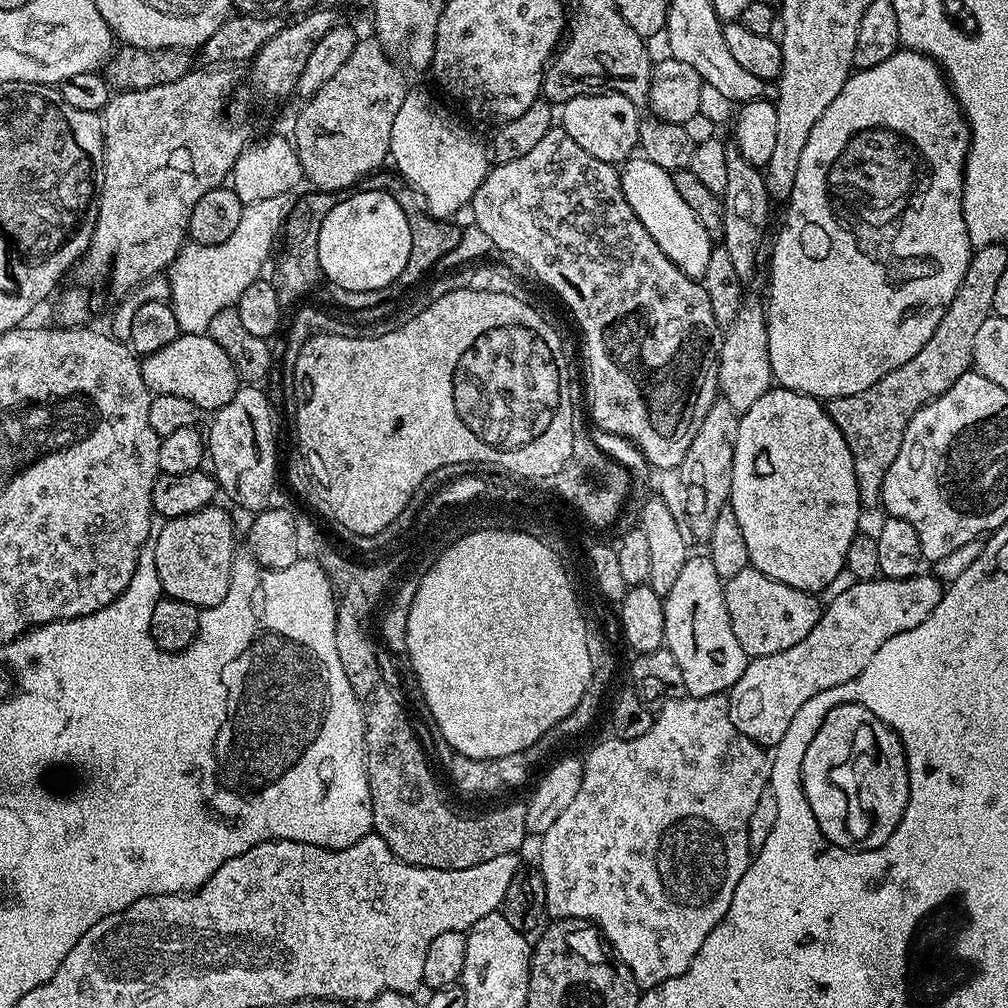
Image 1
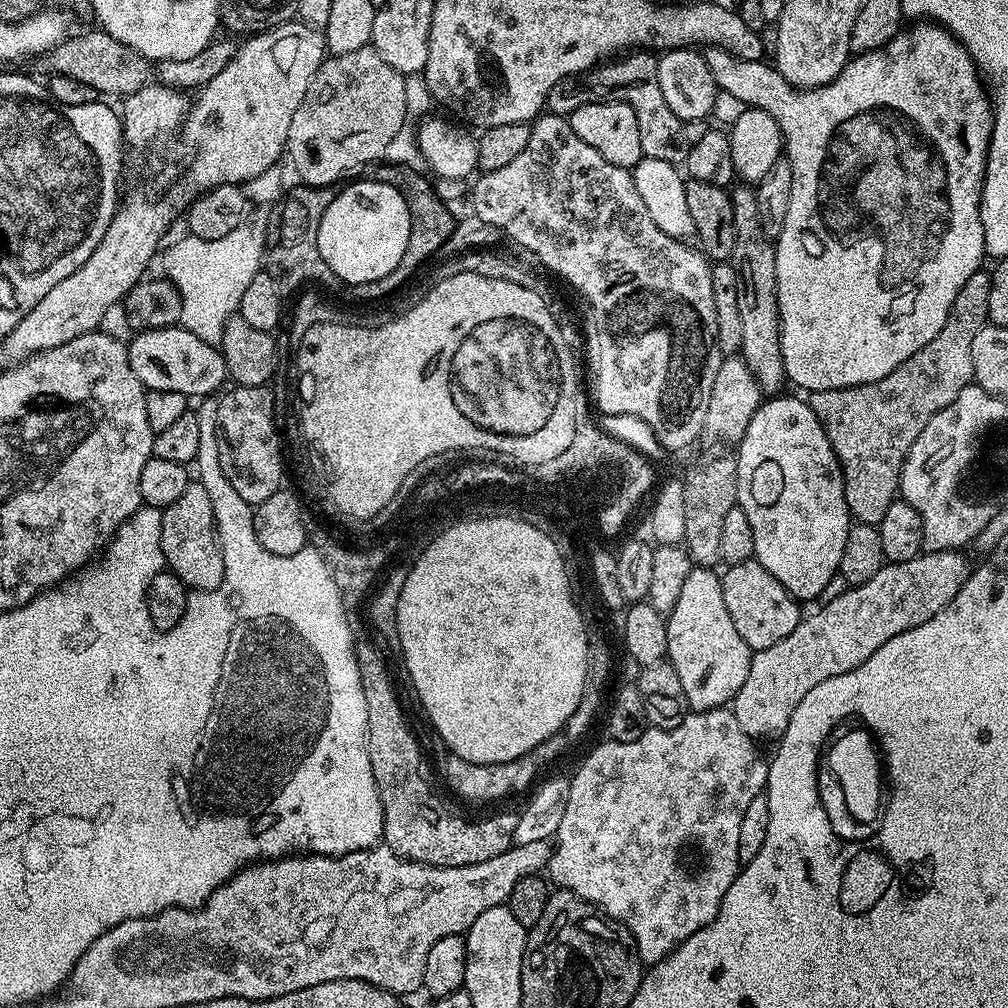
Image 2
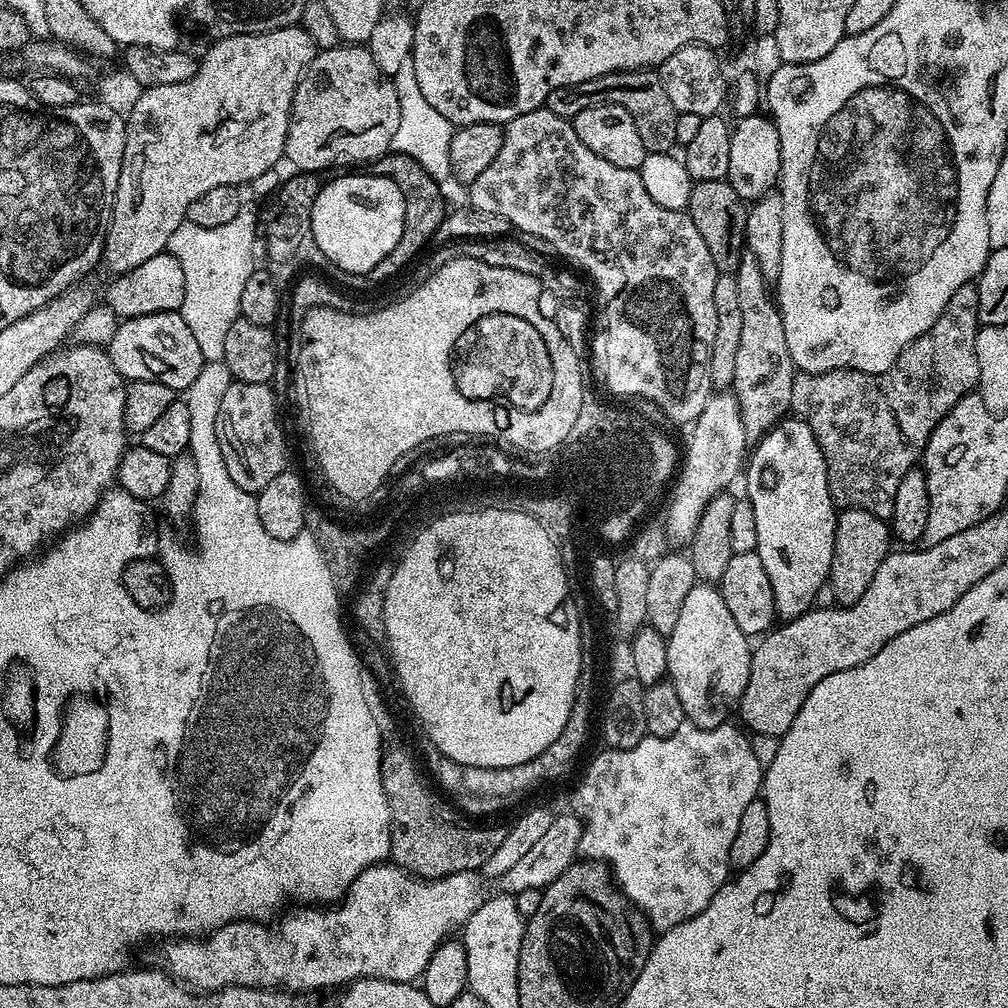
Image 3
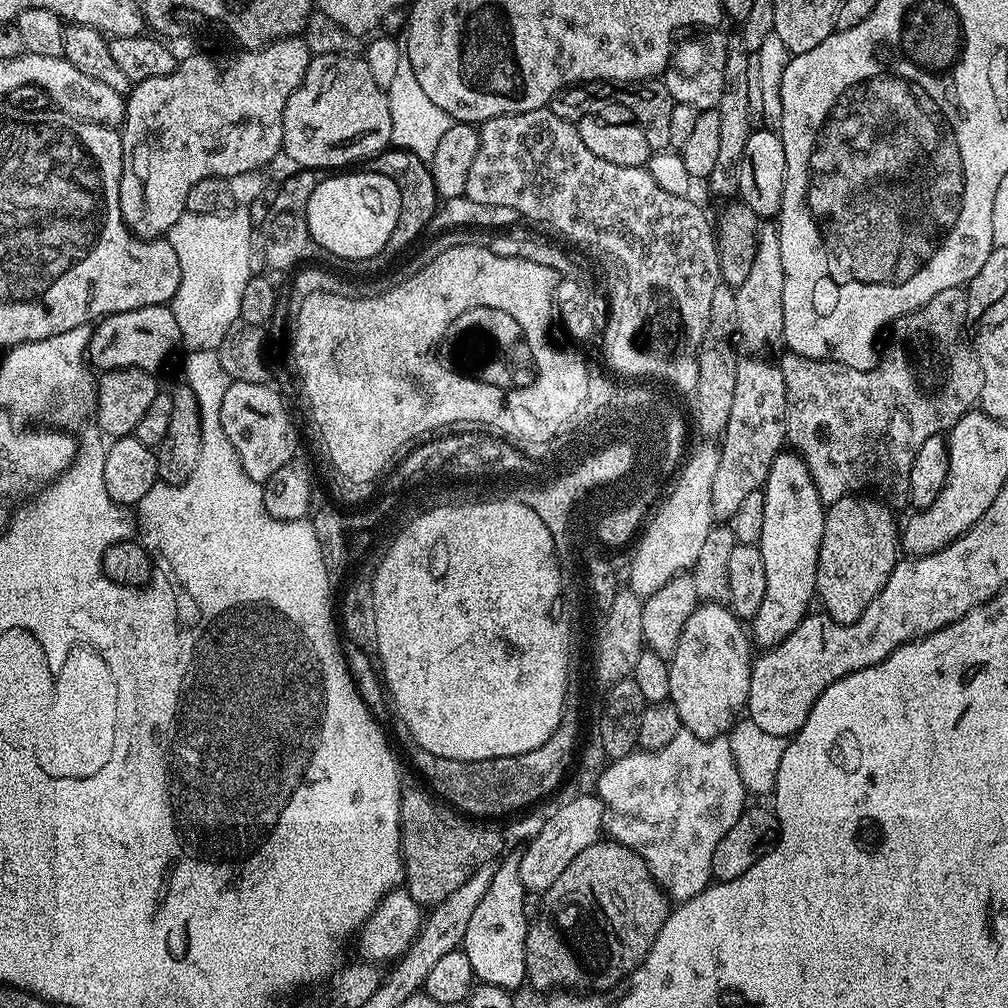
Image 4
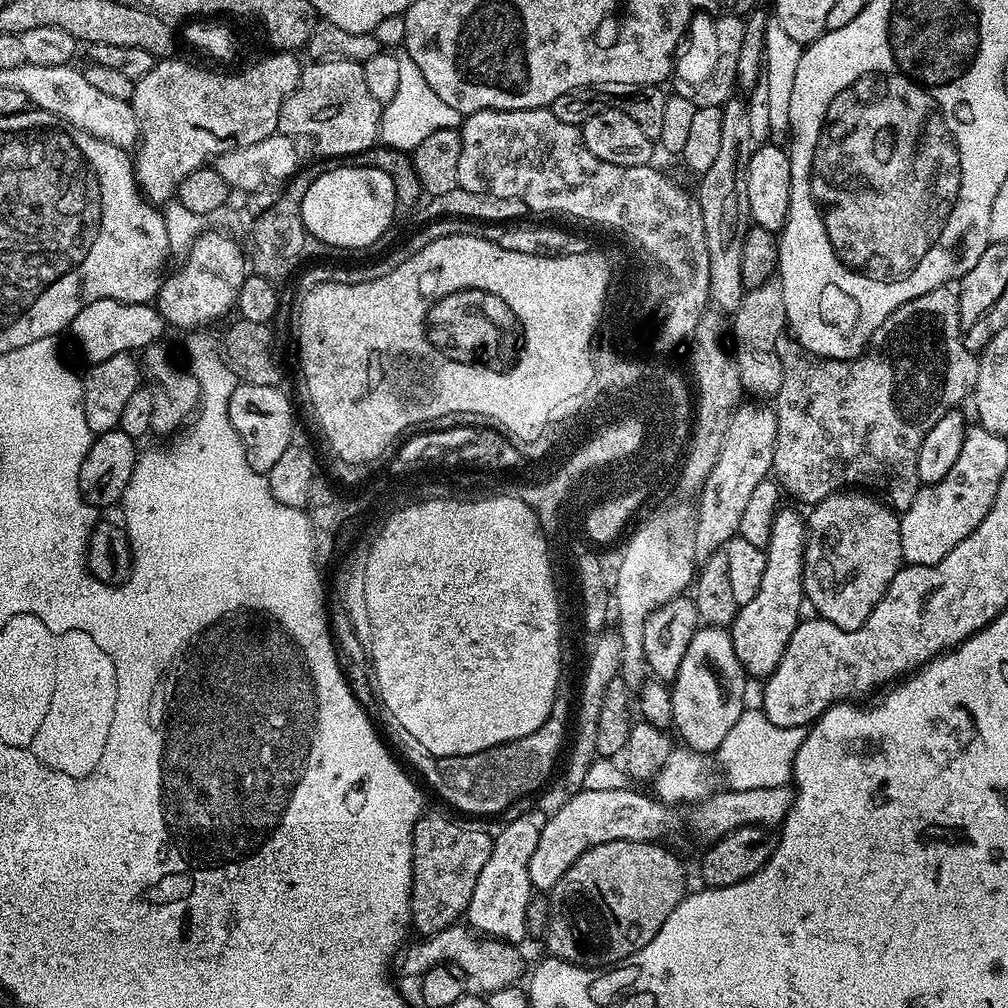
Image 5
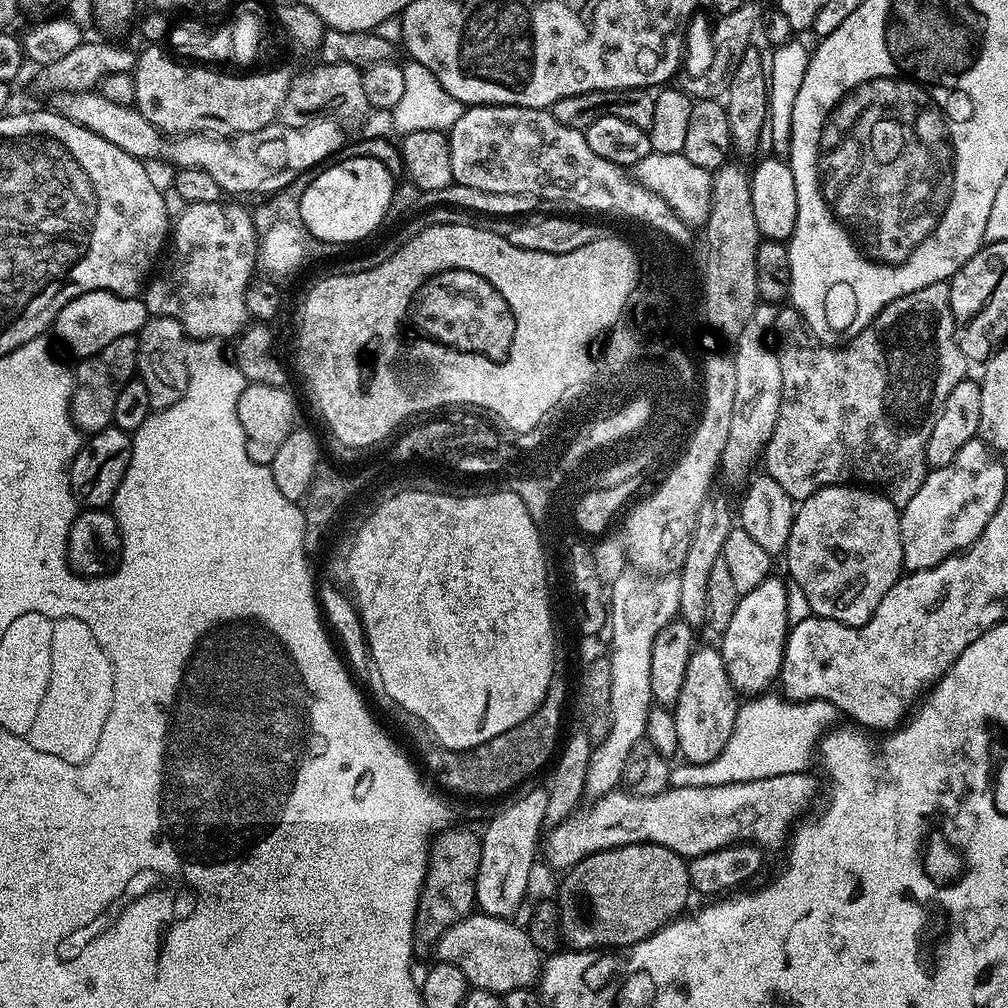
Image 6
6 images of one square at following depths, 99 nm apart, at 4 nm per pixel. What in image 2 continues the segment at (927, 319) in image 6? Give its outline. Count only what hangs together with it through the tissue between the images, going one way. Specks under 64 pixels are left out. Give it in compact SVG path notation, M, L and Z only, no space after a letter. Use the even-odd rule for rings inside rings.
M981 270L970 274L966 286L958 290L958 298L954 298L954 306L950 306L950 314L946 318L946 326L918 350L898 370L886 374L886 378L878 378L873 384L859 384L853 388L839 390L822 390L813 392L810 403L814 414L818 414L818 422L826 430L826 438L830 438L830 446L834 446L834 454L844 472L844 489L846 490L846 506L850 510L853 521L861 524L879 525L893 500L900 491L900 475L902 466L908 457L910 446L918 442L918 434L926 430L926 422L938 414L938 410L946 410L958 394L974 380L974 338L978 330L989 323L988 319L988 285L989 273Z

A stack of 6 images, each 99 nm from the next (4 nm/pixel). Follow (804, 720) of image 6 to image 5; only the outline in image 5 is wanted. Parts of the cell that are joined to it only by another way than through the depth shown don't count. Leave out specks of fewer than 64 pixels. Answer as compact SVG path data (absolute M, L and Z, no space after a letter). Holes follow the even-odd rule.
M747 707L716 751L718 766L723 779L725 776L728 782L727 787L740 791L787 785L792 779L794 758L805 740L806 732L805 727L774 726L763 709Z

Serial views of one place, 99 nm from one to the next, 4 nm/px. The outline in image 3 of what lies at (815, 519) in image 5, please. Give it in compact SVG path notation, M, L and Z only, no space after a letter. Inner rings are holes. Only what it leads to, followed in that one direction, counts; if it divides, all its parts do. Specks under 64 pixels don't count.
M845 508L836 518L836 537L834 538L834 558L832 569L828 575L834 586L834 598L837 605L847 606L858 602L862 594L866 594L866 586L874 582L874 574L878 574L878 566L887 558L894 537L889 525L883 519L866 510Z

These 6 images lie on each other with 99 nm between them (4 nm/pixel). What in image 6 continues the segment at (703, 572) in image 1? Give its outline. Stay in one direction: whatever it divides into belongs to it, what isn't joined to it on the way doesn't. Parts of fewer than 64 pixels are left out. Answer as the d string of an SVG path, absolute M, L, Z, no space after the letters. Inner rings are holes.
M697 647L690 658L690 666L686 668L686 682L682 684L680 697L674 705L679 755L690 764L704 764L718 758L730 741L737 707L738 693L732 687L719 647Z

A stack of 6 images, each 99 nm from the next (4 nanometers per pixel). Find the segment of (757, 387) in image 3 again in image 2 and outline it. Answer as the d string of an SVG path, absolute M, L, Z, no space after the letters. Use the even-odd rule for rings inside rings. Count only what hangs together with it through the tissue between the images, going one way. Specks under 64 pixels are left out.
M743 182L737 183L730 192L734 210L734 250L730 263L735 266L740 279L738 289L738 314L742 318L742 346L739 355L743 356L746 366L754 374L761 393L780 394L785 391L786 377L784 359L780 345L780 307L778 306L778 278L776 277L776 245L773 237L762 230L762 218L758 215L758 198L755 187Z

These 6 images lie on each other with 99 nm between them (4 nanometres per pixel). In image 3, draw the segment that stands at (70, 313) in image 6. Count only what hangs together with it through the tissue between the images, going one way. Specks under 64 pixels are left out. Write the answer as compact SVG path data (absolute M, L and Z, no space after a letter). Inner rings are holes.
M179 312L142 314L121 319L114 330L114 338L110 338L110 342L106 345L106 351L110 362L114 362L114 370L118 370L118 374L123 376L125 381L158 382L162 386L170 386L177 394L188 389L194 378L198 378L198 374L206 368L202 350L198 350L198 341L194 339L194 334L190 334L190 326L186 326Z

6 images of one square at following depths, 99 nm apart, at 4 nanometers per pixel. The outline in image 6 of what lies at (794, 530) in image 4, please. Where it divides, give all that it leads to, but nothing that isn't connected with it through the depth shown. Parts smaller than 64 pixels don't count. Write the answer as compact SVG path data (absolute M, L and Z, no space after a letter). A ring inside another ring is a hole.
M767 576L762 586L741 595L734 610L734 618L730 618L730 626L722 634L724 644L719 645L719 650L724 655L728 677L737 693L764 694L771 684L775 685L779 681L780 667L784 665L784 641L788 639L790 619L788 620L789 585L784 585L778 576Z

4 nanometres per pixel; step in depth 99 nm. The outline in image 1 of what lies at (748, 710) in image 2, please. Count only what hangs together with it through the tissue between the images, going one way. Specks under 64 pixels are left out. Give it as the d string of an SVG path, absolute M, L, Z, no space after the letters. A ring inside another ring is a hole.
M917 574L910 578L877 578L857 580L850 590L838 594L834 602L824 604L818 622L798 646L778 654L749 659L742 678L734 682L726 695L730 722L755 744L775 746L782 742L786 726L814 694L834 686L851 684L852 680L878 654L882 642L890 642L894 634L914 630L930 614L944 596L945 585L935 575Z

